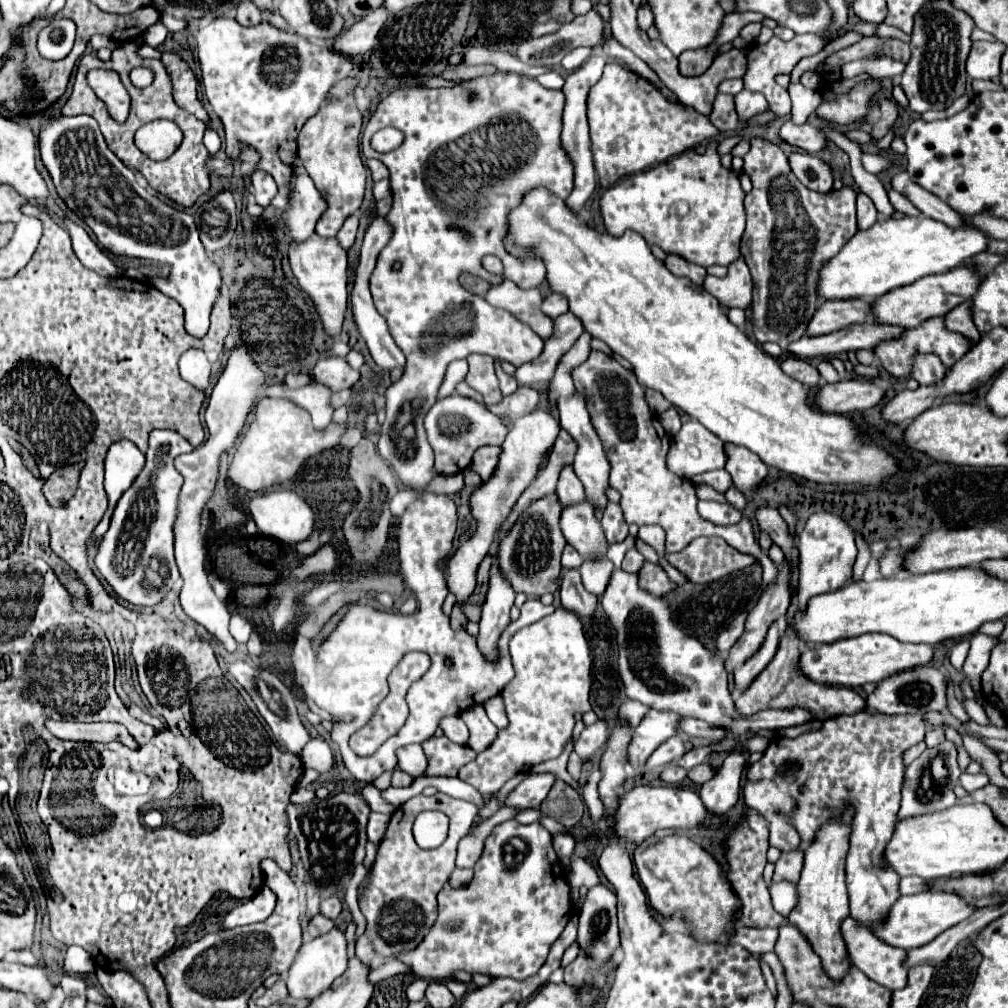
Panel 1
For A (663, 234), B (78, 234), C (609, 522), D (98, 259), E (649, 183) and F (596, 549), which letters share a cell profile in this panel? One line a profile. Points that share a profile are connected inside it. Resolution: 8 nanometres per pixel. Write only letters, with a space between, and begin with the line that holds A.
A E
B D
C
F

